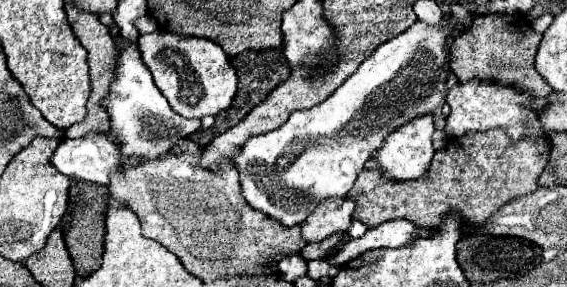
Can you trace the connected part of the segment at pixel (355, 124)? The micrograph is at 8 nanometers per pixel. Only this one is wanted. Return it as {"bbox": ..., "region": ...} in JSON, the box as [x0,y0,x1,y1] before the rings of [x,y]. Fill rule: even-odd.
{"bbox":[234,17,452,227],"region":[[[448,17],[440,27],[424,27],[424,23],[412,25],[398,37],[382,43],[326,101],[310,109],[294,111],[288,121],[274,131],[250,137],[236,153],[234,161],[240,173],[242,195],[248,205],[282,223],[284,227],[300,225],[328,195],[346,195],[352,189],[358,173],[364,169],[364,163],[370,159],[376,147],[380,147],[384,135],[424,113],[434,115],[436,129],[444,129],[446,119],[442,117],[440,107],[444,105],[446,97],[444,63],[448,55],[446,43],[450,35],[452,27]]]}

